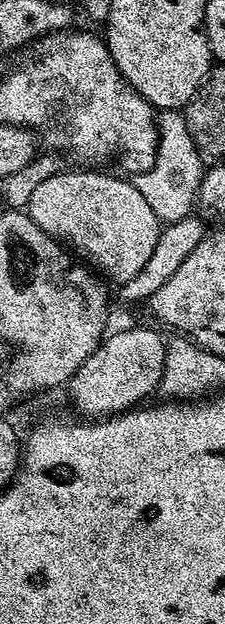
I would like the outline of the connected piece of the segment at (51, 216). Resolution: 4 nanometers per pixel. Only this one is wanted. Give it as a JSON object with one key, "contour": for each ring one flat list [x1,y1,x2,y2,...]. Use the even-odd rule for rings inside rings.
{"contour":[[63,171,52,175,52,179,44,179,40,187,32,191,32,199,28,206,29,215,36,223,36,227,43,229,55,241,69,247,75,254,83,253,87,257,85,260,103,278,111,277,114,283,132,279,132,275,137,275,140,267,148,263,153,249,156,248,156,239,160,232,158,216,154,214,152,207,148,207,144,195,140,195,140,191,129,180,121,181,118,177,98,173,102,171,82,172,86,173]]}

